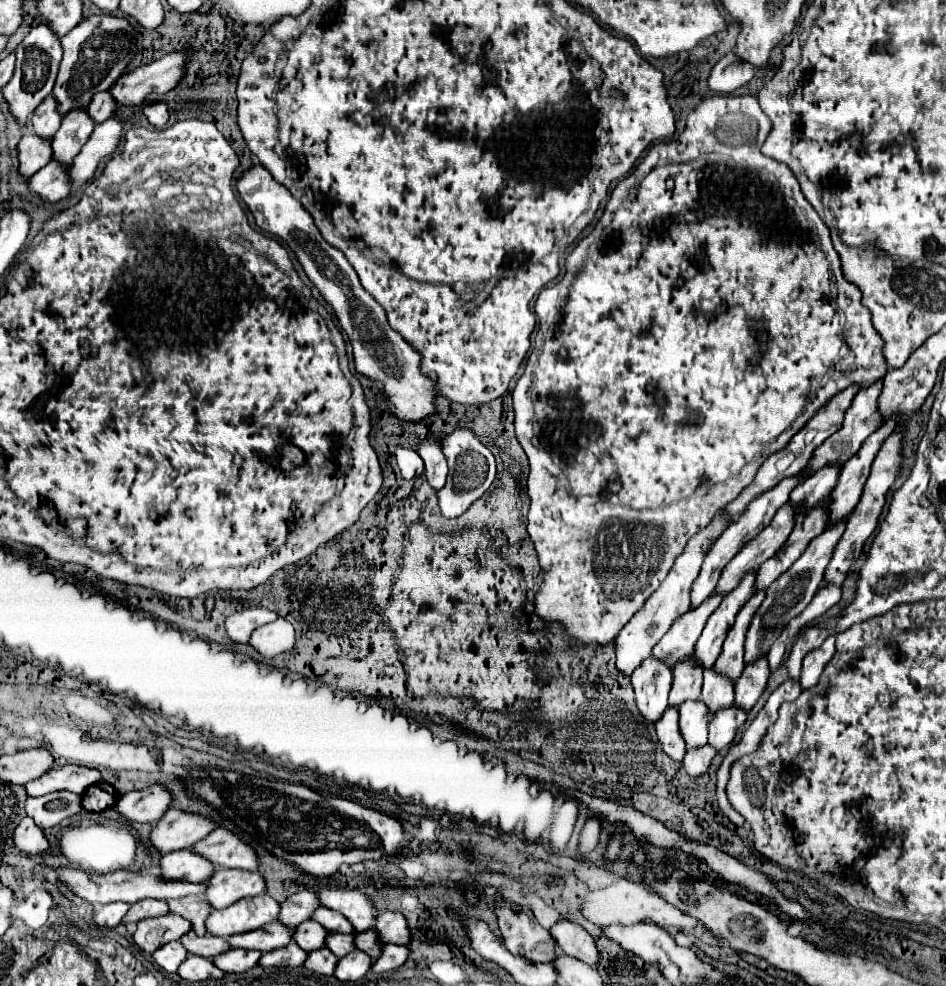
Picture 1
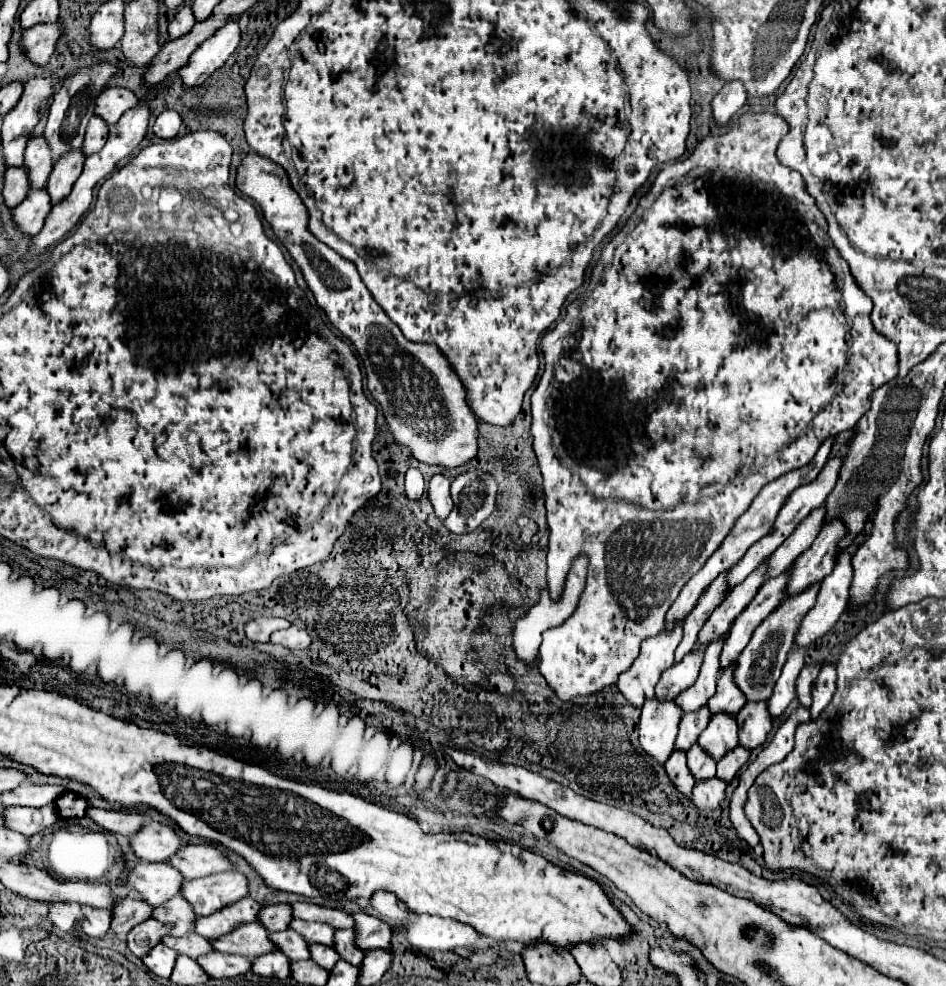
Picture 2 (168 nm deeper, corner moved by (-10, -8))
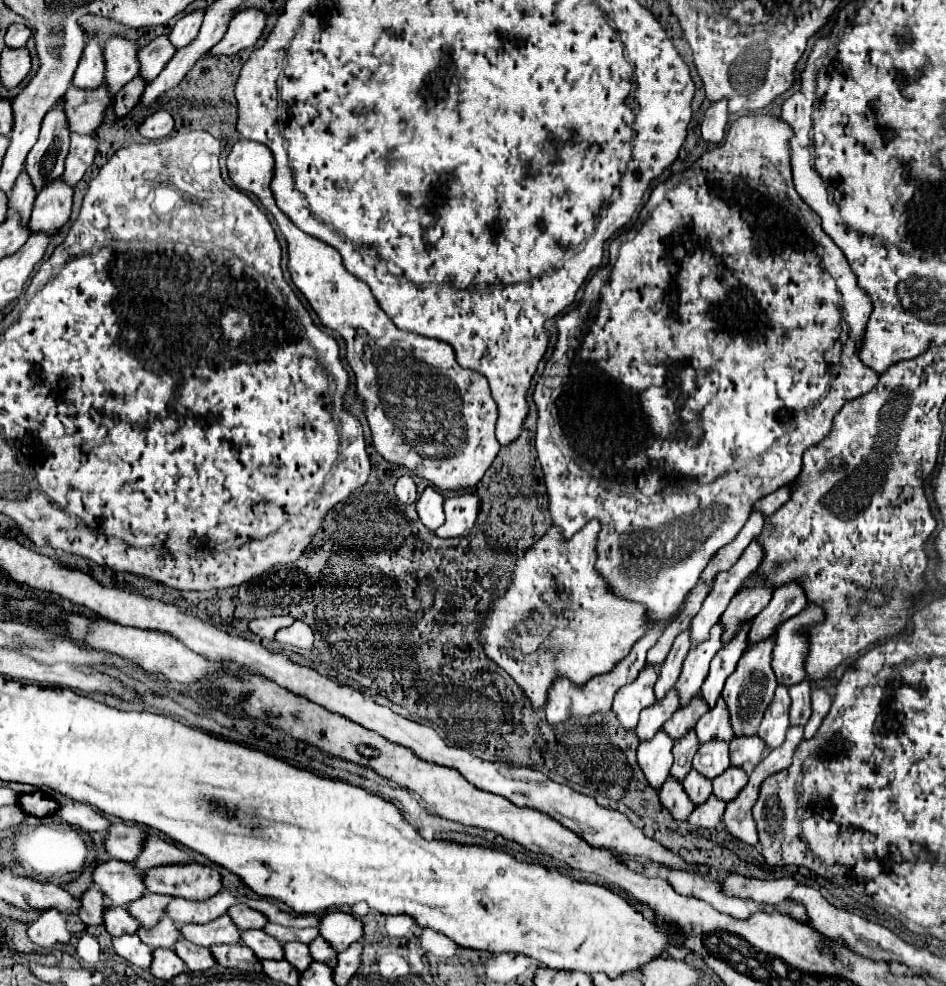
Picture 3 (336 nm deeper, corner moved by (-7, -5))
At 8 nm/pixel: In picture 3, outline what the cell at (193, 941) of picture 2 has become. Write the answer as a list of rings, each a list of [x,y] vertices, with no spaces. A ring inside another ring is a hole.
[[[166,916],[164,922],[160,922],[156,928],[152,930],[146,930],[146,928],[140,928],[138,932],[140,940],[144,940],[148,946],[152,948],[174,948],[174,944],[178,940],[182,940],[182,932],[180,932],[180,926]]]

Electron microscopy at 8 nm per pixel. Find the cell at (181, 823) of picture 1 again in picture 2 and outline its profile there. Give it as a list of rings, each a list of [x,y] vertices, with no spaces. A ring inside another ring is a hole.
[[[155,821],[143,823],[141,831],[131,837],[131,849],[137,859],[147,861],[147,863],[157,863],[157,861],[167,861],[181,845],[181,839],[177,833]]]

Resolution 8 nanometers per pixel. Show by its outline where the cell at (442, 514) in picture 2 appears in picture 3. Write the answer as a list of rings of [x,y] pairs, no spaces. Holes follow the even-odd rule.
[[[426,486],[426,490],[422,492],[422,496],[416,502],[418,516],[426,524],[426,528],[436,530],[438,526],[444,524],[442,504],[444,504],[444,496],[434,486]]]

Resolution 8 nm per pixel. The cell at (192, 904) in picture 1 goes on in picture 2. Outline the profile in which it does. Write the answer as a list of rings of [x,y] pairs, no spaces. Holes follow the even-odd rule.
[[[175,895],[167,903],[159,905],[155,909],[155,915],[153,917],[157,921],[161,921],[163,925],[171,925],[169,935],[173,935],[173,937],[181,937],[181,935],[191,933],[195,929],[193,907],[181,895]]]

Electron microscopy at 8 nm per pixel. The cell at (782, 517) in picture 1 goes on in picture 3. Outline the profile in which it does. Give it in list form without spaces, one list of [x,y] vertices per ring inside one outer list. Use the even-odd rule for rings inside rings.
[[[718,622],[710,630],[708,640],[704,640],[704,642],[696,644],[694,648],[690,648],[690,652],[688,652],[684,664],[682,664],[682,674],[676,682],[676,690],[680,692],[682,704],[686,704],[692,696],[698,694],[704,678],[708,676],[710,660],[722,648],[722,634],[724,634],[724,626],[722,626],[722,622]]]

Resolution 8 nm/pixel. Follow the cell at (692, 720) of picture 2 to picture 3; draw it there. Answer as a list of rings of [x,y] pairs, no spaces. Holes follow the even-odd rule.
[[[690,728],[688,734],[674,744],[674,766],[672,766],[672,772],[670,772],[672,776],[676,776],[678,780],[682,780],[690,772],[692,758],[696,754],[698,746],[700,746],[698,736],[696,736],[694,728]]]

